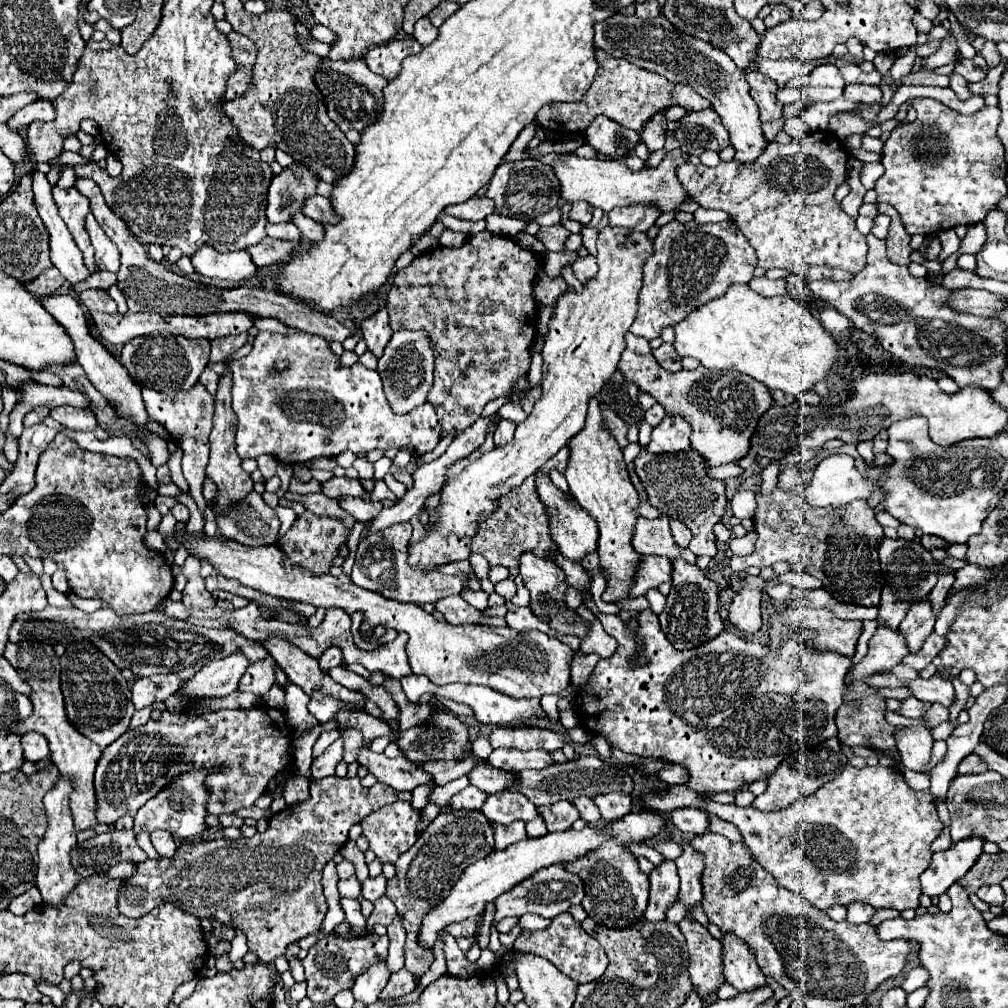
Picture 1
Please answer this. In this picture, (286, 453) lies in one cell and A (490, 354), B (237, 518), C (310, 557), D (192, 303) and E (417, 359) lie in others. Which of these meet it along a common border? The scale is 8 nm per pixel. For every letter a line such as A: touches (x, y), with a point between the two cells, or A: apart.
A: touches (437, 415)
B: apart
C: apart
D: touches (313, 335)
E: touches (389, 401)

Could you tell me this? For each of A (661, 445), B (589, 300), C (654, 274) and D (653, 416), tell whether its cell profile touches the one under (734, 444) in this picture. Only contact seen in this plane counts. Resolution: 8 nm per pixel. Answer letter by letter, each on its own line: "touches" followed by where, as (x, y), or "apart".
A: touches (687, 422)
B: touches (624, 350)
C: touches (639, 336)
D: touches (663, 407)

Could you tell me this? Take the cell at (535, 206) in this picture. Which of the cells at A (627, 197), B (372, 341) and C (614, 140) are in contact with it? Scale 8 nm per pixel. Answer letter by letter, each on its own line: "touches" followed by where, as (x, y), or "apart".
A: touches (558, 182)
B: apart
C: apart

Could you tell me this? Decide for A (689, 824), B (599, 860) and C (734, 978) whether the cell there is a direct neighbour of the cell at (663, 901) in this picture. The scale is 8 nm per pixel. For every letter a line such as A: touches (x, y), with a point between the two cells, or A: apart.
A: apart
B: touches (648, 896)
C: apart

